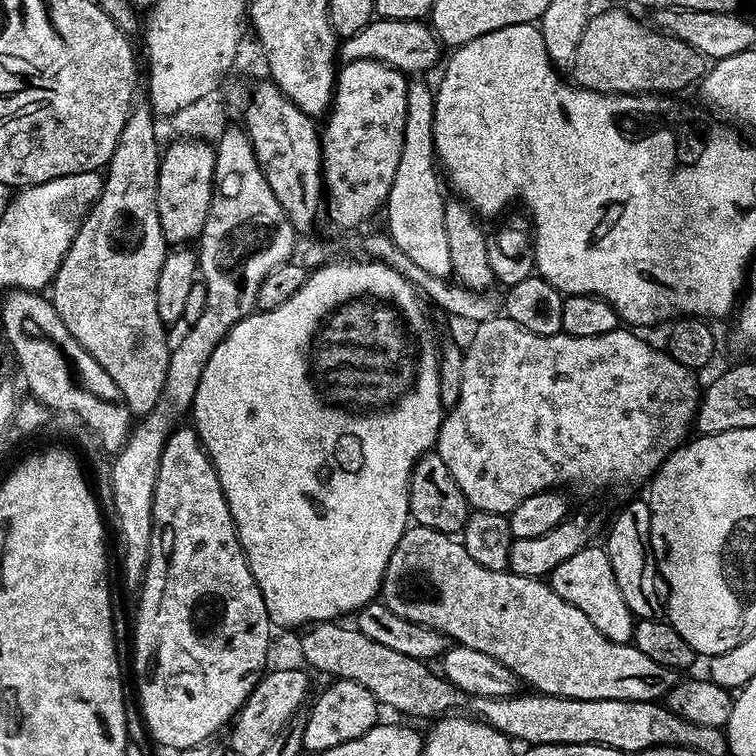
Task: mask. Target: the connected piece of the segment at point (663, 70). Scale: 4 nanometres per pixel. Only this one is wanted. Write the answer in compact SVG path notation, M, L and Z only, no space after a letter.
M612 8L591 17L574 55L570 76L581 88L618 94L676 94L697 83L706 71L705 57L673 36L643 24L636 16Z

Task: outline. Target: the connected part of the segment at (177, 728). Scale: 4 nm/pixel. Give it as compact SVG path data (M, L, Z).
M177 427L168 435L162 450L162 462L158 470L158 482L154 490L154 506L152 507L152 537L150 538L150 554L148 565L144 568L144 579L138 585L140 601L136 604L136 629L132 632L132 668L136 671L136 692L140 695L140 712L144 715L144 724L148 732L160 744L172 750L203 745L207 736L212 736L220 727L227 725L240 711L246 698L254 690L254 686L266 671L267 643L274 625L268 617L266 602L258 590L258 582L250 570L248 560L244 556L244 548L236 537L236 523L228 509L222 486L218 482L218 474L214 470L212 461L200 443L195 427Z

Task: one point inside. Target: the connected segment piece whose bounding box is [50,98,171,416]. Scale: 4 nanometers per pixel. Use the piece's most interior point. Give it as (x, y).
(105, 291)

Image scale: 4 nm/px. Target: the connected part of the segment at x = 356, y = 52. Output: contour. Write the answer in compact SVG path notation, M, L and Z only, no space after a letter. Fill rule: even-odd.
M374 18L358 34L347 37L339 45L341 61L377 60L389 64L405 74L428 74L436 63L439 65L442 45L435 32L424 20L381 20ZM412 72L412 73L411 73Z

